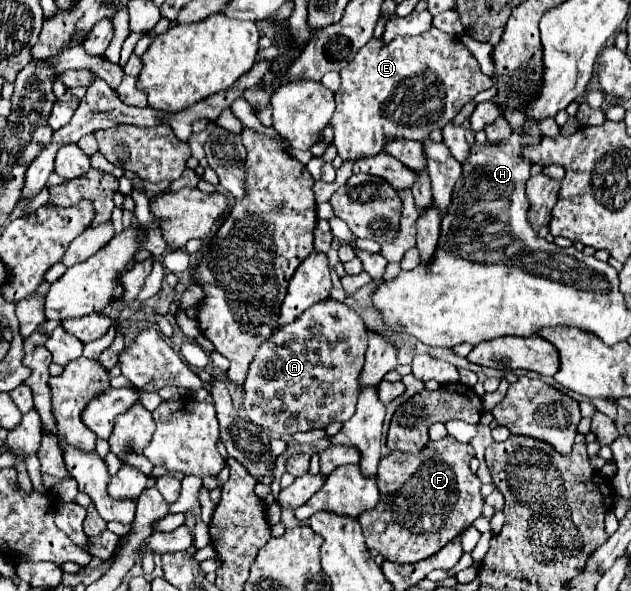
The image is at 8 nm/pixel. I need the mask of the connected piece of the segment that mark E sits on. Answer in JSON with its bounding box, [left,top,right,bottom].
[332,27,492,159]

